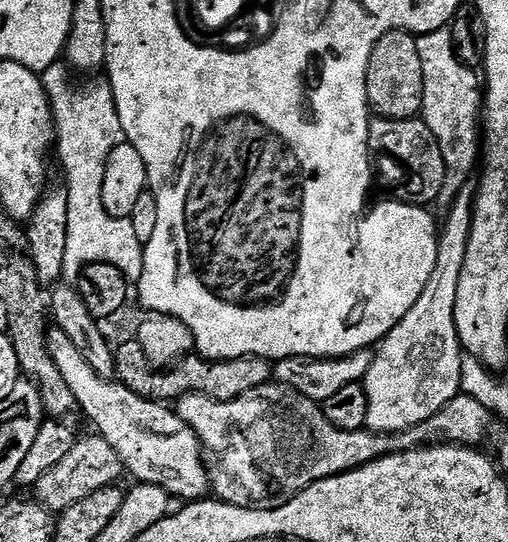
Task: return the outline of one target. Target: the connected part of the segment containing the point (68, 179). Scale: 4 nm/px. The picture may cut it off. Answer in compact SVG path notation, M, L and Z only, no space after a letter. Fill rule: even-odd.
M64 62L54 63L42 73L44 89L48 101L52 103L52 123L56 126L54 152L55 155L60 155L60 164L64 167L63 183L68 190L68 229L63 279L75 282L80 279L80 271L88 264L109 264L118 266L118 270L122 270L122 274L129 282L139 282L144 269L144 245L138 242L134 226L130 226L128 220L119 220L106 214L102 206L102 182L106 178L106 162L112 151L125 143L122 122L118 118L118 106L114 106L114 90L104 78L89 79L92 80L89 84L75 88L71 75L73 76L73 73L69 65Z

